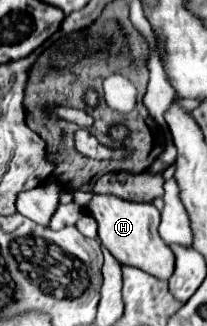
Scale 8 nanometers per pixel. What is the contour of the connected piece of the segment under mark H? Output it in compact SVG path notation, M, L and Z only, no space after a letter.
M94 195L86 213L98 223L98 239L124 265L144 269L160 279L170 279L174 273L174 253L158 235L160 211L152 203L132 203L114 195Z

